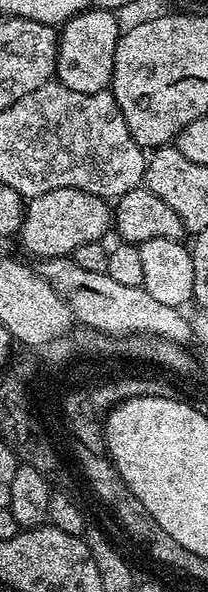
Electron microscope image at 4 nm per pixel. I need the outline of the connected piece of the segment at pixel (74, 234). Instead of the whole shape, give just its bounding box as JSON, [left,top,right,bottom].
[18,189,113,259]

